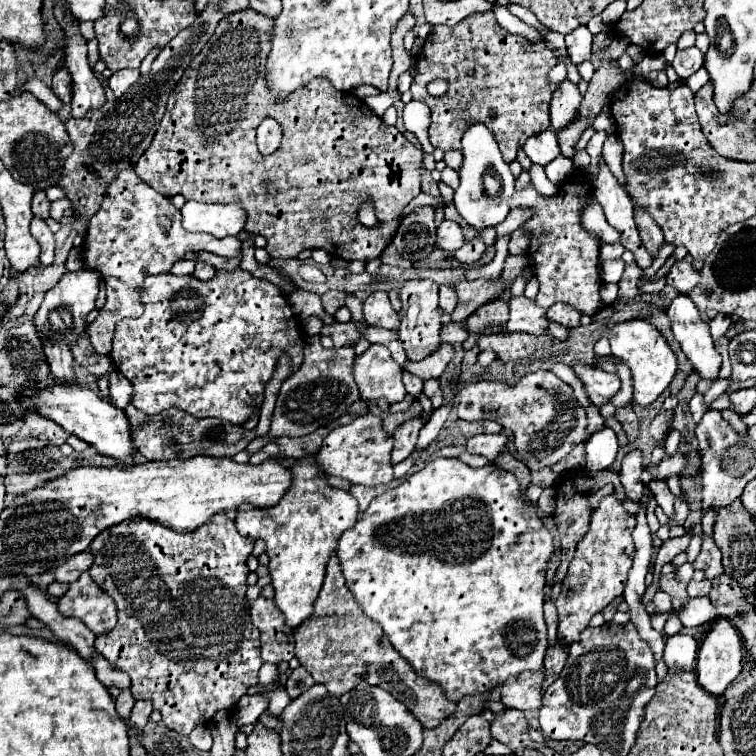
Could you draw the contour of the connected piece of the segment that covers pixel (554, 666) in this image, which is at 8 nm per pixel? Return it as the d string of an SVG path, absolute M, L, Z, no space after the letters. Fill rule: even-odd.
M557 639L557 643L549 645L545 653L545 681L543 681L545 687L559 677L561 669L565 667L565 661L567 661L567 647L561 643L561 639Z

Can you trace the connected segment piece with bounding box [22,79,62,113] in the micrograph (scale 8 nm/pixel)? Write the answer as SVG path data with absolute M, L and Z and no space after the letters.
M30 79L22 87L23 91L29 91L35 95L40 101L45 103L51 111L57 113L62 106L61 101L53 93L51 87L46 85L40 79Z

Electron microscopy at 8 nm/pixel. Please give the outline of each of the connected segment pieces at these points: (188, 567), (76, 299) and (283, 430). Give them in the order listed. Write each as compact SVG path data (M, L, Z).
M225 513L213 515L205 525L201 525L195 531L189 531L189 533L175 533L175 531L155 523L155 521L149 521L145 517L135 517L135 519L129 519L125 523L119 523L119 525L113 525L113 527L107 527L105 531L101 531L101 535L93 539L89 549L93 553L93 567L89 569L89 575L93 577L93 581L99 587L103 587L107 591L107 595L117 605L125 605L125 607L121 607L117 611L119 619L117 619L115 629L111 629L109 633L99 635L95 639L95 649L115 669L119 669L119 671L123 671L123 673L127 673L131 677L131 693L133 693L133 697L151 701L153 709L157 709L163 715L165 725L171 727L173 731L181 733L181 735L189 735L197 725L207 725L217 711L233 711L233 707L237 705L239 697L245 695L247 687L257 685L257 671L263 665L261 655L259 655L259 631L255 629L255 633L253 633L253 623L249 619L249 607L247 607L247 601L245 601L245 591L247 591L245 579L249 575L247 557L251 555L253 539L241 537L237 527L235 527L235 521L229 519Z
M79 269L75 273L65 273L61 277L61 281L51 291L45 293L45 299L33 317L37 335L51 345L55 345L59 341L73 345L87 327L87 315L95 307L99 281L101 281L101 275L91 269Z
M319 335L309 337L305 343L303 351L309 351L309 359L305 359L299 367L299 371L295 371L283 385L281 391L277 395L277 403L275 403L275 411L271 417L271 427L269 433L255 439L247 451L255 453L259 451L263 445L267 445L273 439L279 437L303 437L307 433L313 433L315 429L339 419L341 415L345 415L349 411L349 407L359 401L359 391L357 391L357 383L353 381L353 373L351 373L351 363L355 359L355 349L353 345L345 345L345 347L331 347L331 349L323 349L319 345Z

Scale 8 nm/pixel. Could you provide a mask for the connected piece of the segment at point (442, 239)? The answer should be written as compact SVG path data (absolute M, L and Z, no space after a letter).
M443 219L443 223L437 229L437 247L447 249L447 251L455 251L465 243L463 239L463 229L461 225Z

